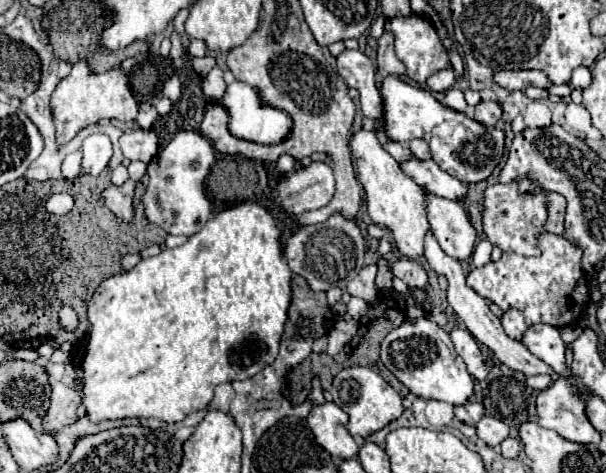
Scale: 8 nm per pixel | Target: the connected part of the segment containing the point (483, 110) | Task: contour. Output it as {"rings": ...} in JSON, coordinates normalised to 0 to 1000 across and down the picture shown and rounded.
{"rings":[[[790,216],[784,224],[784,254],[794,258],[804,271],[814,271],[820,262],[820,254],[827,249],[827,220],[823,216]]]}

